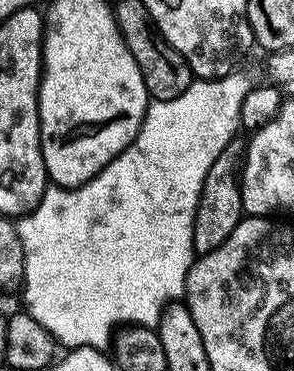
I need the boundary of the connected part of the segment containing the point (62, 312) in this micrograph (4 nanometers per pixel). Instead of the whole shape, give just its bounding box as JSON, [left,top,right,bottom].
[17,68,255,351]

